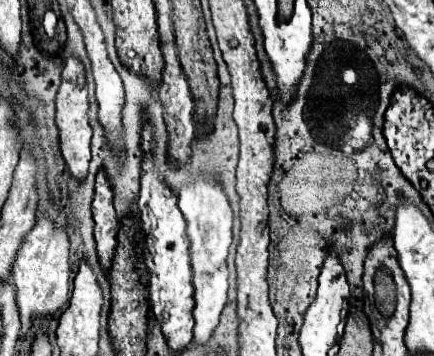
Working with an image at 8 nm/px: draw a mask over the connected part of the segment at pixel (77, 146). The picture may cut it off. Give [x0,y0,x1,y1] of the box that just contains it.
[57,55,91,181]

